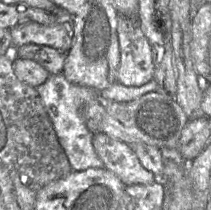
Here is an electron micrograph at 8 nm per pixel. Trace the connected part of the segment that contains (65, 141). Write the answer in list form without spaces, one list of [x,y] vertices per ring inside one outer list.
[[[63,73],[49,75],[48,79],[36,87],[36,90],[41,98],[41,101],[48,113],[50,120],[52,121],[54,130],[56,132],[58,141],[63,148],[68,160],[69,155],[74,158],[74,152],[76,152],[77,145],[80,142],[85,142],[86,124],[80,114],[80,107],[88,101],[93,100],[99,94],[96,90],[85,86],[70,83],[64,77]]]

